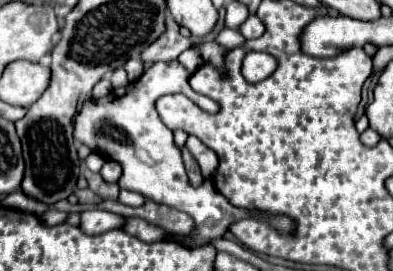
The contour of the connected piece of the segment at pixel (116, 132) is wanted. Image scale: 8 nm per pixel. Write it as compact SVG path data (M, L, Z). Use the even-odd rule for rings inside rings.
M168 61L168 63L154 63L150 69L144 71L144 75L136 81L132 81L126 89L114 91L106 97L88 97L78 111L74 119L74 137L90 147L92 153L98 153L104 159L112 159L120 163L122 175L118 181L120 189L136 191L152 201L174 205L176 209L188 213L196 227L190 237L196 245L206 245L210 239L222 237L228 227L244 217L258 217L269 222L273 228L290 233L292 221L286 216L268 215L259 211L242 211L238 207L232 207L224 195L216 191L210 179L204 181L200 187L192 187L182 163L180 149L174 145L172 131L160 123L160 117L156 113L156 99L168 93L182 93L190 97L198 107L202 107L208 113L218 113L220 105L212 101L206 95L200 95L190 89L188 85L190 73L180 65L180 61Z

